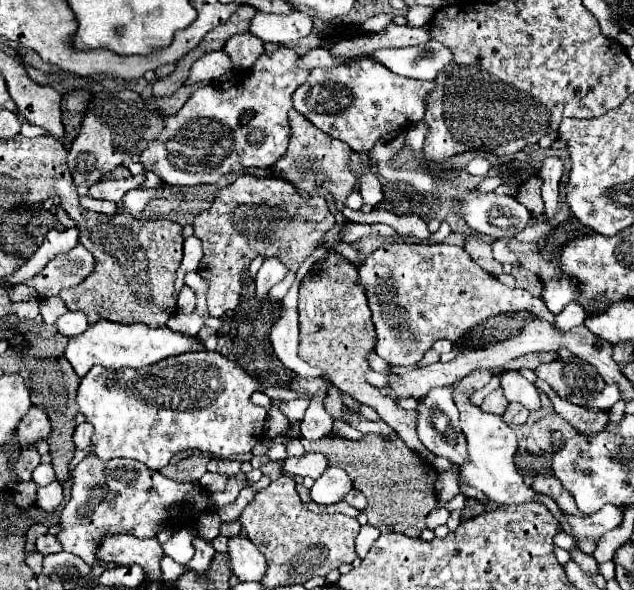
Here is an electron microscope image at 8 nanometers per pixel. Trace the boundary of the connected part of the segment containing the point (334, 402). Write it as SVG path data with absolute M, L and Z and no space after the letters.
M329 386L329 392L327 392L327 400L325 400L325 410L337 418L339 414L345 412L345 404L343 404L343 392L337 390L335 386Z

